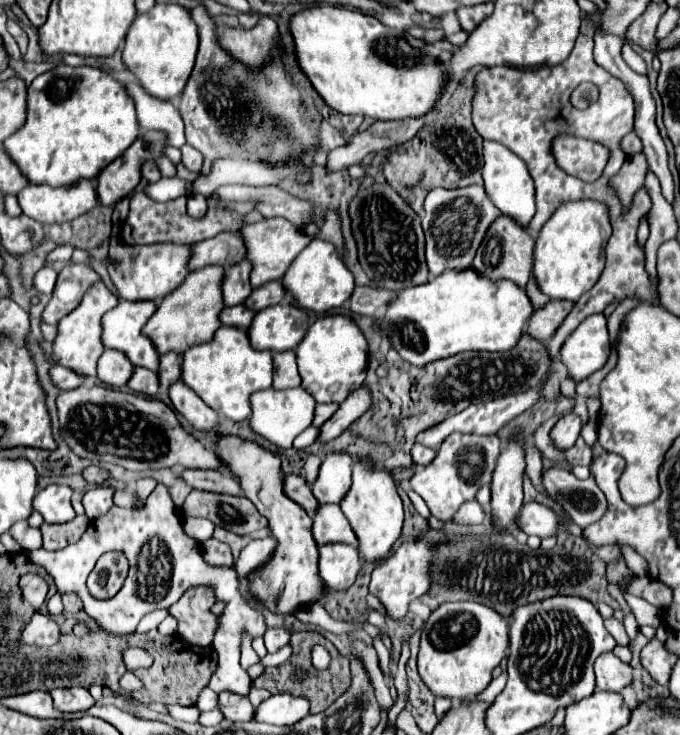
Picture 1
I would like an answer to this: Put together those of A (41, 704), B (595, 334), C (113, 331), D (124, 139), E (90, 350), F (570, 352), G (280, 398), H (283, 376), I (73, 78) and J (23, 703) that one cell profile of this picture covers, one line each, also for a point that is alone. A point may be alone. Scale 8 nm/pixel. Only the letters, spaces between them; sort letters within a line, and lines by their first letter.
A J
B F
C
D I
E
G
H

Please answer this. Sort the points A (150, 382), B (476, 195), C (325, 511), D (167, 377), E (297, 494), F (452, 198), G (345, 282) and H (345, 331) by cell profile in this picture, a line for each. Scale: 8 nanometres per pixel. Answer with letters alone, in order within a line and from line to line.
A
B F
C
D
E
G
H

